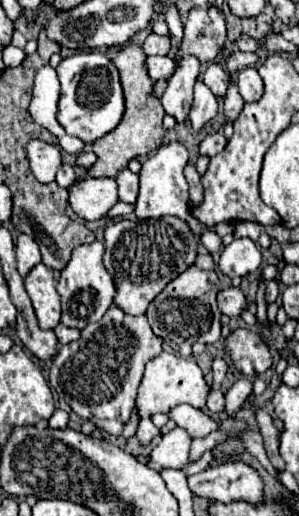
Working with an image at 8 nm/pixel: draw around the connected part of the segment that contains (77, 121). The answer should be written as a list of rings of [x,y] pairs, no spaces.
[[[79,52],[63,58],[57,66],[57,78],[61,82],[57,120],[67,134],[77,136],[85,144],[93,144],[97,138],[115,130],[125,112],[125,102],[117,68],[103,52]]]

